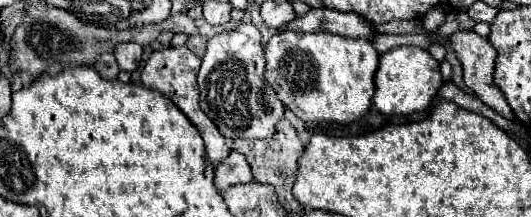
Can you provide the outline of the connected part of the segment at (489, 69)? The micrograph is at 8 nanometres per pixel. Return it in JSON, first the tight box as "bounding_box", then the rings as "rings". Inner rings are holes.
{"bounding_box":[450,30,514,120],"rings":[[[462,30],[454,32],[450,36],[450,46],[458,56],[458,62],[462,64],[464,70],[464,84],[490,108],[500,112],[504,118],[514,120],[514,114],[510,106],[506,104],[506,98],[502,92],[496,88],[492,80],[494,72],[494,58],[496,50],[490,44],[488,38],[478,36],[472,30]]]}

